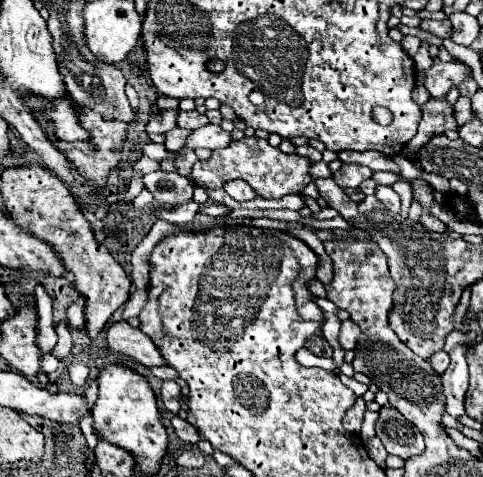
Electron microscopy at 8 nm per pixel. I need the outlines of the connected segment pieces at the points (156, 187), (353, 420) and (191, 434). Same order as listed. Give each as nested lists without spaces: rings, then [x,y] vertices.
[[[155,171],[143,177],[143,183],[153,193],[155,203],[161,207],[177,207],[181,203],[191,201],[193,197],[193,183],[187,177],[177,173]]]
[[[357,397],[357,403],[353,403],[353,407],[349,407],[349,411],[343,417],[343,427],[349,433],[359,433],[361,423],[363,423],[363,413],[367,411],[363,397]]]
[[[177,415],[171,419],[171,427],[173,427],[173,431],[177,433],[177,437],[179,437],[183,443],[187,443],[187,445],[197,445],[199,439],[201,439],[201,435],[197,433],[197,429],[195,429],[193,425],[189,425],[187,421],[179,419]]]

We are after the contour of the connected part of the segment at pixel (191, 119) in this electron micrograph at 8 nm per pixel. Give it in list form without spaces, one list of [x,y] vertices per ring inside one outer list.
[[[181,111],[177,117],[177,125],[185,127],[185,129],[199,129],[207,123],[209,123],[207,115],[201,115],[199,111]]]

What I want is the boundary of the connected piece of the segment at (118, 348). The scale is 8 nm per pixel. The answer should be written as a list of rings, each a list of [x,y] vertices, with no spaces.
[[[117,321],[107,329],[107,345],[109,351],[123,353],[147,367],[161,367],[165,359],[159,355],[159,349],[153,341],[139,329],[131,327],[127,321]]]

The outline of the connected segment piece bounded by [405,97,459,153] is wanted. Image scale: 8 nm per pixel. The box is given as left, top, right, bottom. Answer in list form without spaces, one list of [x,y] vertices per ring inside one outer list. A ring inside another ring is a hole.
[[[429,97],[429,101],[421,107],[421,111],[423,111],[423,119],[419,123],[419,131],[405,147],[411,153],[415,149],[423,147],[437,133],[443,133],[447,129],[453,129],[453,131],[459,129],[457,121],[455,121],[455,115],[453,115],[455,109],[447,101],[447,97]]]

